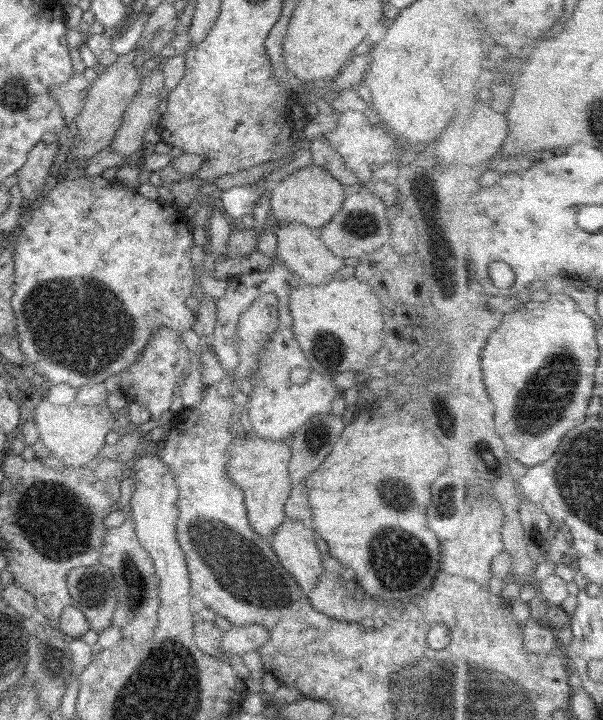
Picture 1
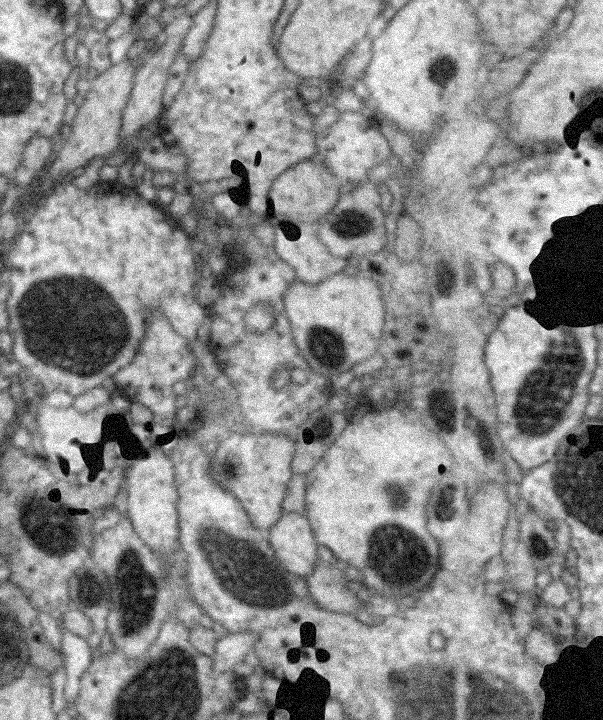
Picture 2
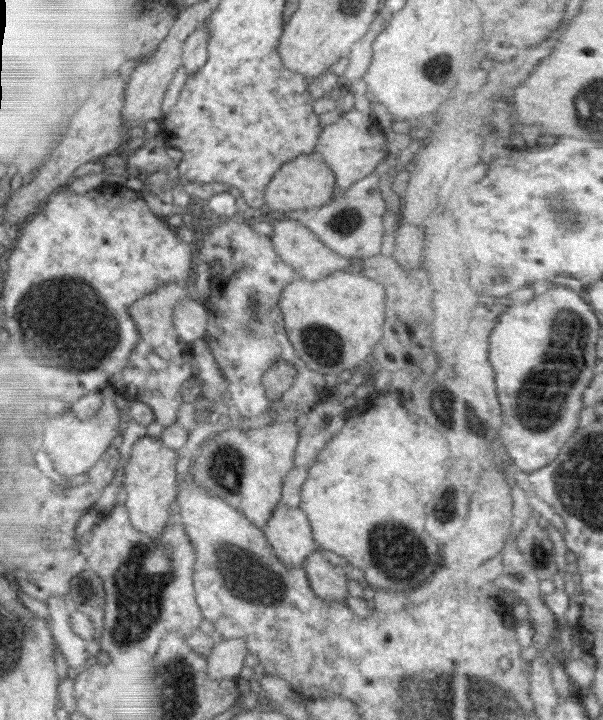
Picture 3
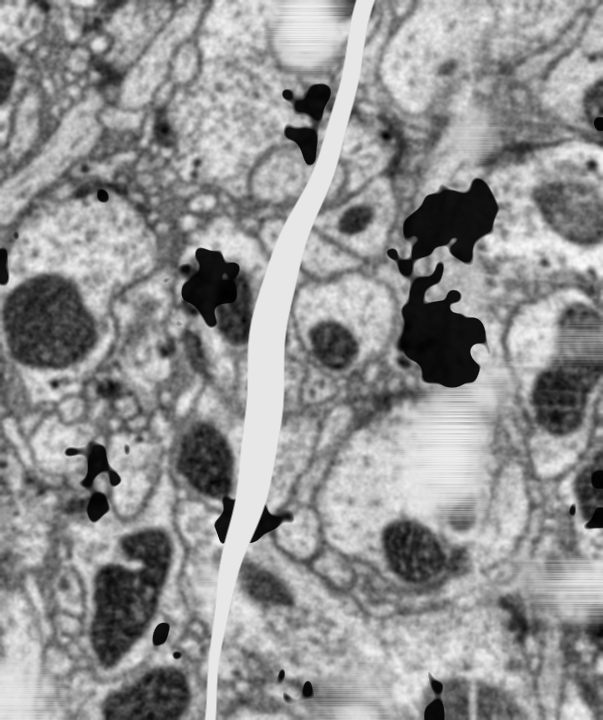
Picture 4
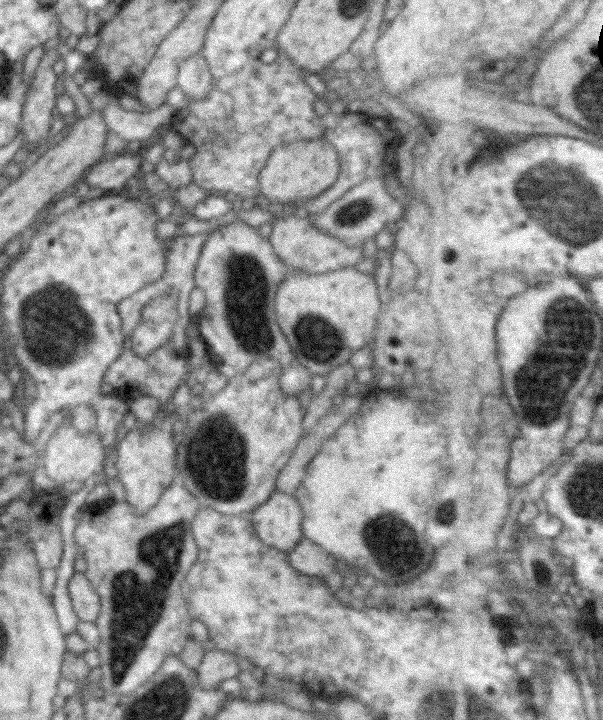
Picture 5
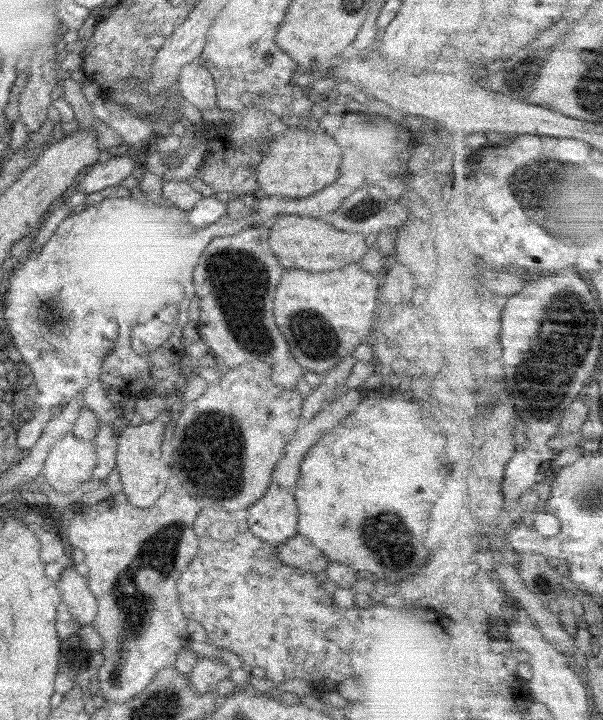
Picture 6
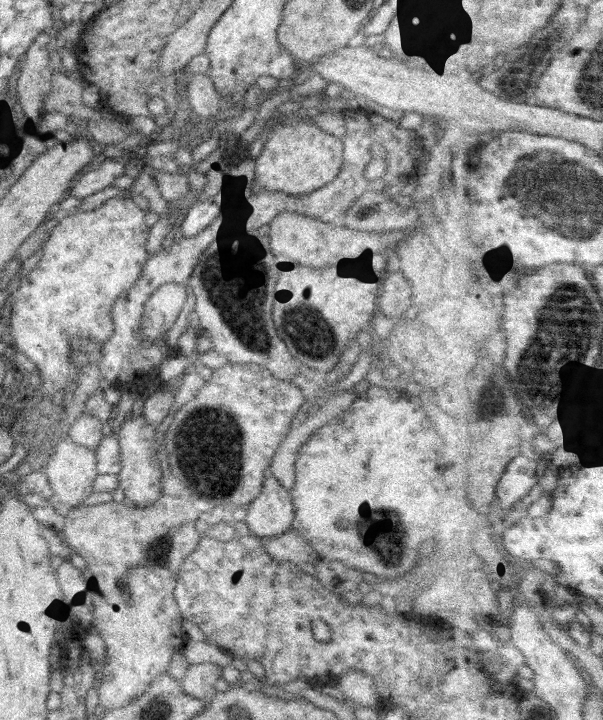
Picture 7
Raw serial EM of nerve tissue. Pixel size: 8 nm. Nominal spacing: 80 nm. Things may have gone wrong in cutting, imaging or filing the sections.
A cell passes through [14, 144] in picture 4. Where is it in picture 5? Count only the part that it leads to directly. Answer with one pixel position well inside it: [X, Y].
[37, 120]

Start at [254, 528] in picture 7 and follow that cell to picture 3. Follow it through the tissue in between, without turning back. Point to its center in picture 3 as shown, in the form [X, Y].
[287, 530]

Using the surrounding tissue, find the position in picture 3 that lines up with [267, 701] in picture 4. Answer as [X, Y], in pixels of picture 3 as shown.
[261, 700]

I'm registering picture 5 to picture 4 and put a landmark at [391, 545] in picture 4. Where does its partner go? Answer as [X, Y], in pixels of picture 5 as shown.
[374, 541]

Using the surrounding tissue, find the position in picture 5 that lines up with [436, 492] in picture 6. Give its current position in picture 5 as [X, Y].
[436, 492]

